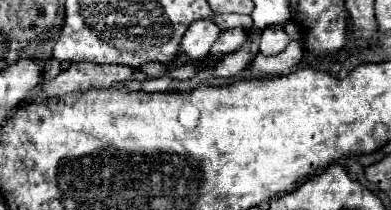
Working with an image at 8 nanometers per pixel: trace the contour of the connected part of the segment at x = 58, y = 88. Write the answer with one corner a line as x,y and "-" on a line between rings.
75,62
69,70
61,72
53,80
43,82
45,98
59,98
71,92
85,92
89,88
111,88
113,84
127,82
133,76
133,68
117,66
117,64
91,64
91,62

